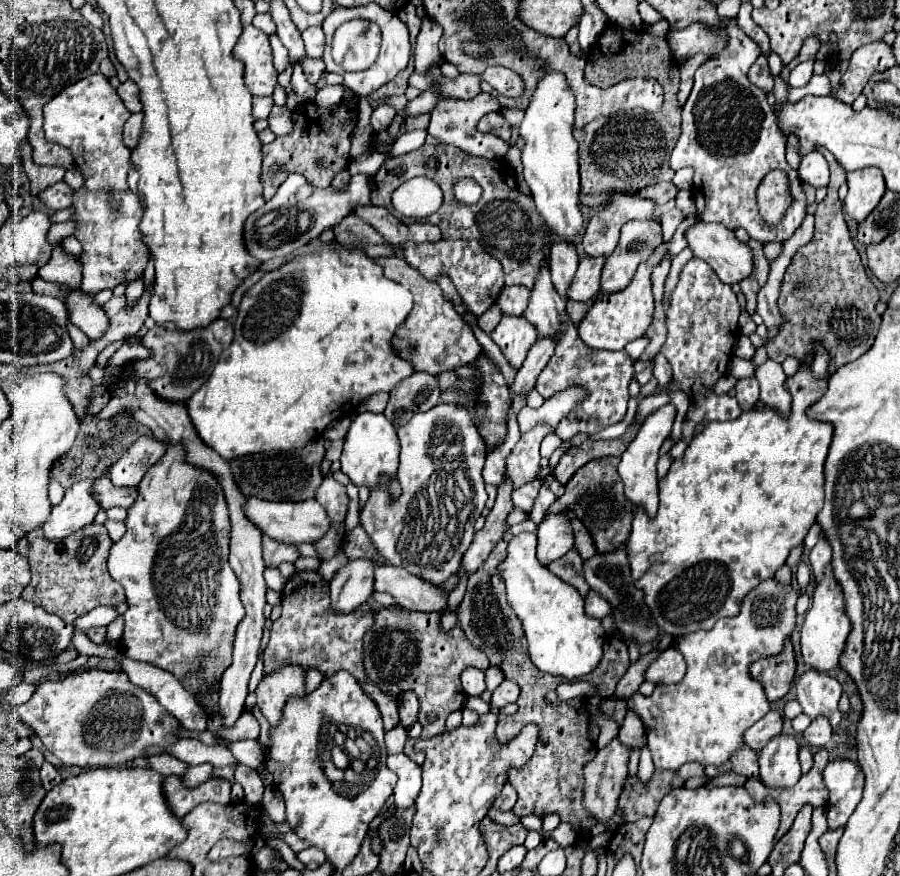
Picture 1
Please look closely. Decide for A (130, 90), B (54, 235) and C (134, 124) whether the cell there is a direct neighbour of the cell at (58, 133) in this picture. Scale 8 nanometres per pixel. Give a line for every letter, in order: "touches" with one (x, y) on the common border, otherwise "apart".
A: touches (122, 102)
B: touches (75, 225)
C: touches (122, 134)

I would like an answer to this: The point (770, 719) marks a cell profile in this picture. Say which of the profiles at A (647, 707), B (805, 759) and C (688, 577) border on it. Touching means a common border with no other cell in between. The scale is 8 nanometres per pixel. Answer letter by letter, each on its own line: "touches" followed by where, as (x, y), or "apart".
A: touches (752, 724)
B: apart
C: apart

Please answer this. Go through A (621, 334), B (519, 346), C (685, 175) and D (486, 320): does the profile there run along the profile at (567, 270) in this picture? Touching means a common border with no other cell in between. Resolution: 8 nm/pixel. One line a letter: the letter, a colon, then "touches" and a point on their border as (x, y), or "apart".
A: apart
B: apart
C: apart
D: apart

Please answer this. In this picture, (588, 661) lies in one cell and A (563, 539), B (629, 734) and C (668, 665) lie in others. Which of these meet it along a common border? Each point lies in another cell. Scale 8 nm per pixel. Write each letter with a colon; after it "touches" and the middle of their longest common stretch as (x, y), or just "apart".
A: touches (535, 552)
B: apart
C: apart

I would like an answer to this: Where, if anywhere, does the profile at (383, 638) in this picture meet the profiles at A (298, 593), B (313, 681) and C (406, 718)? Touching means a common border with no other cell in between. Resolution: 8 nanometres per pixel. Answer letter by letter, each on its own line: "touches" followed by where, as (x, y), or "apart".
A: touches (364, 663)
B: apart
C: touches (413, 692)

